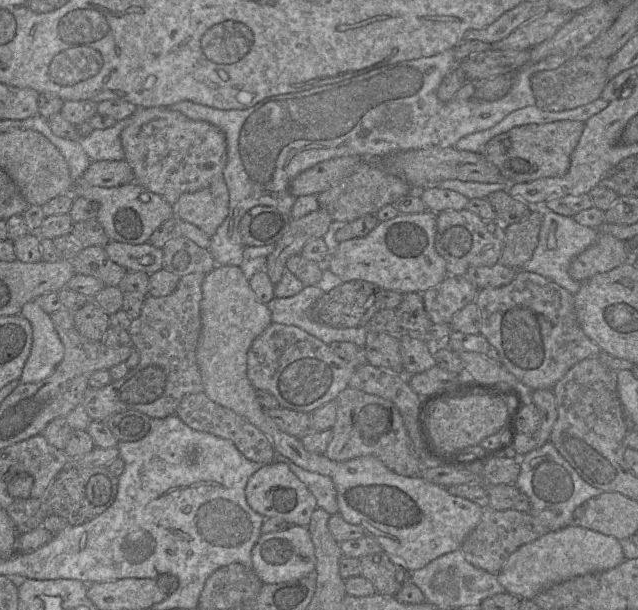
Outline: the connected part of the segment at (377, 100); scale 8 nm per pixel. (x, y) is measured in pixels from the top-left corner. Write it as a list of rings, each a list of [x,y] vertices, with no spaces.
[[[448,49],[430,57],[387,65],[331,85],[271,96],[247,109],[217,109],[191,101],[174,103],[169,106],[170,109],[179,111],[192,120],[208,122],[222,130],[226,137],[227,163],[222,176],[229,191],[229,210],[216,233],[210,237],[208,250],[215,265],[242,267],[246,246],[239,232],[239,222],[251,208],[257,205],[272,206],[290,216],[296,200],[290,192],[290,183],[301,172],[317,163],[338,157],[382,158],[407,150],[455,147],[461,138],[490,129],[511,112],[535,105],[529,74],[556,69],[569,57],[571,56],[551,55],[535,63],[529,62],[513,73],[510,91],[496,101],[477,98],[461,101],[454,98],[442,102],[438,99],[437,90],[440,84],[457,65],[454,49]]]

